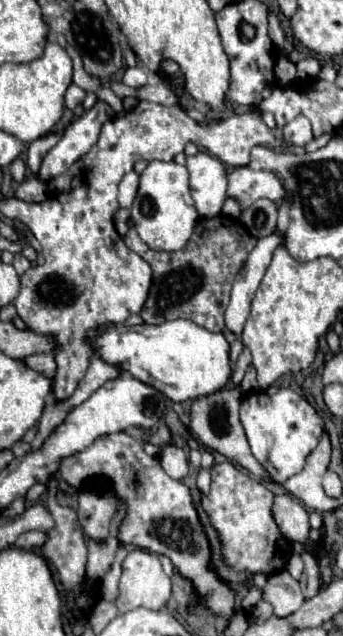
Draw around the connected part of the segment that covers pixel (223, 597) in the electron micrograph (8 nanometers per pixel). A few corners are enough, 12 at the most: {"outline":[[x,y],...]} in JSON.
{"outline":[[124,437],[62,459],[128,503],[120,543],[170,557],[198,605],[234,613],[190,489]]}

